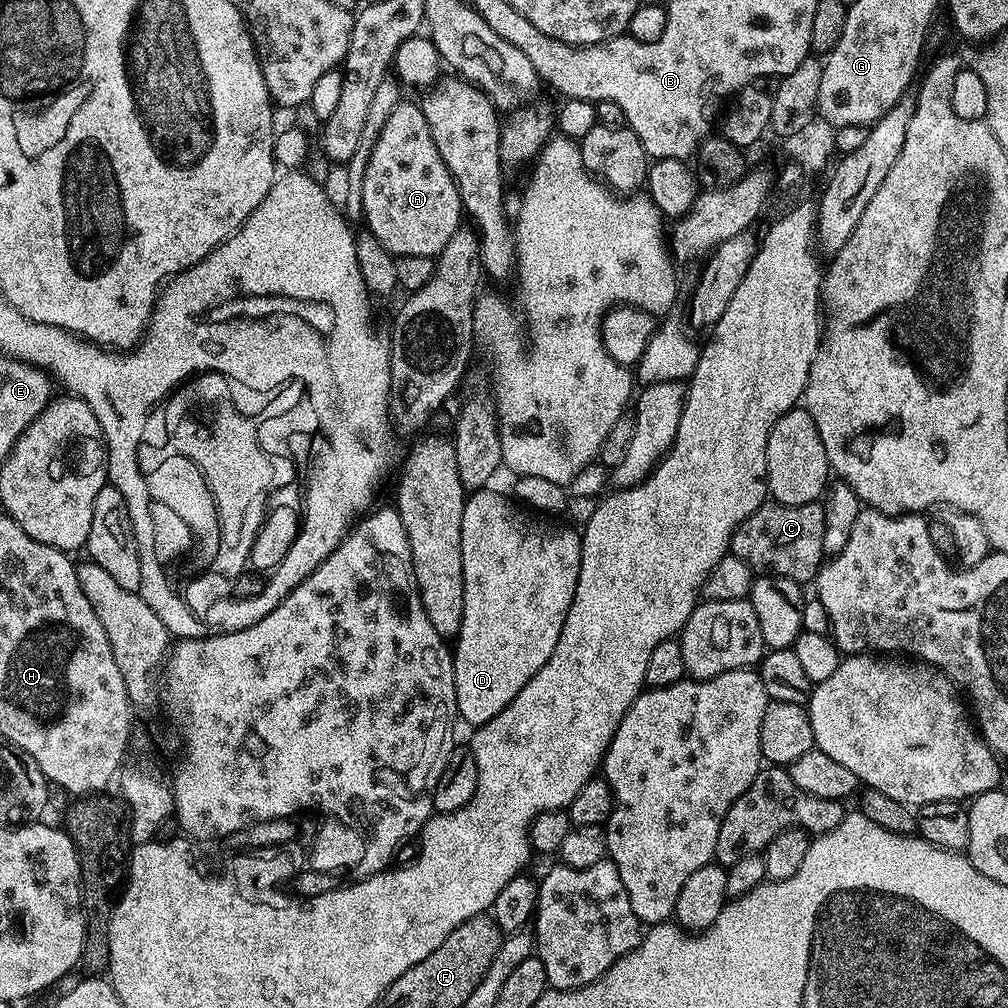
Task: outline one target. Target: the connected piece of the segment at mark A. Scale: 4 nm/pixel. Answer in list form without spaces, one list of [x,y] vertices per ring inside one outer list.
[[[401,102],[396,105],[394,112],[387,119],[385,126],[381,130],[381,134],[378,136],[377,142],[373,146],[373,153],[370,154],[369,162],[365,166],[365,172],[361,182],[361,206],[363,208],[362,220],[366,225],[367,231],[372,232],[374,238],[378,238],[378,242],[382,242],[382,246],[386,246],[386,250],[397,258],[402,256],[431,256],[435,258],[439,256],[440,251],[446,246],[446,242],[450,242],[452,235],[462,227],[464,207],[460,201],[456,179],[450,174],[446,162],[442,162],[442,154],[438,154],[438,146],[434,146],[434,138],[430,134],[430,126],[424,117],[424,109],[419,103],[407,104],[407,102]]]

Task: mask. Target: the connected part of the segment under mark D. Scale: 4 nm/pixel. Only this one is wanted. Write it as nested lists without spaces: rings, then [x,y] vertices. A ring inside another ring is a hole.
[[[487,487],[471,493],[462,510],[464,605],[460,635],[454,640],[452,669],[457,713],[471,726],[490,722],[490,718],[506,710],[518,690],[546,666],[554,646],[558,646],[570,602],[574,602],[580,569],[581,533],[577,529],[575,532],[571,523],[559,524],[559,519],[529,510],[511,495],[492,491]]]

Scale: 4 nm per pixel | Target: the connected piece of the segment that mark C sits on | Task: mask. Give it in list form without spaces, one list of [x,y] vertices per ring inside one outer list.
[[[765,502],[760,505],[750,518],[736,525],[730,545],[731,555],[742,558],[752,567],[753,573],[767,574],[770,576],[781,576],[787,580],[797,582],[815,581],[816,573],[819,572],[821,564],[825,563],[826,553],[822,534],[824,533],[824,505],[817,502],[814,504],[803,504],[802,506],[786,506],[775,502]]]

